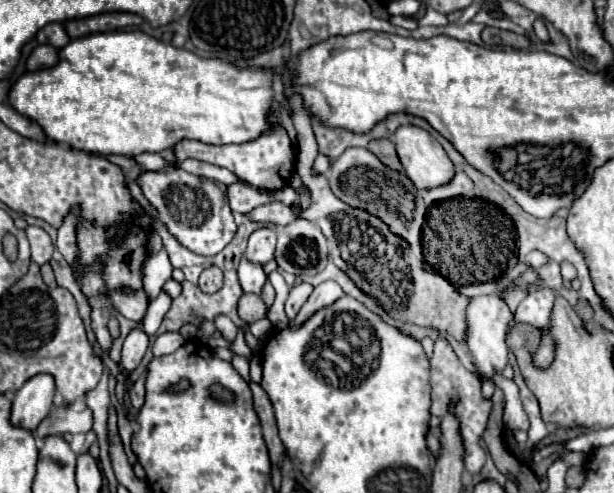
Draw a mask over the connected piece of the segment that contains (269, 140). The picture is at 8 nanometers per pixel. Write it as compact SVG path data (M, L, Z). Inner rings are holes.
M269 112L267 122L271 126L271 132L261 134L259 138L251 140L251 142L243 142L243 144L221 144L221 146L213 146L213 144L205 144L199 140L181 140L173 146L175 158L179 162L187 160L187 158L195 158L195 160L203 160L215 166L223 166L227 170L231 170L241 182L257 188L257 190L281 190L283 186L289 184L291 176L295 174L295 156L297 156L297 144L291 142L287 130L281 126L279 116L275 112ZM291 164L291 172L285 172L285 166Z

